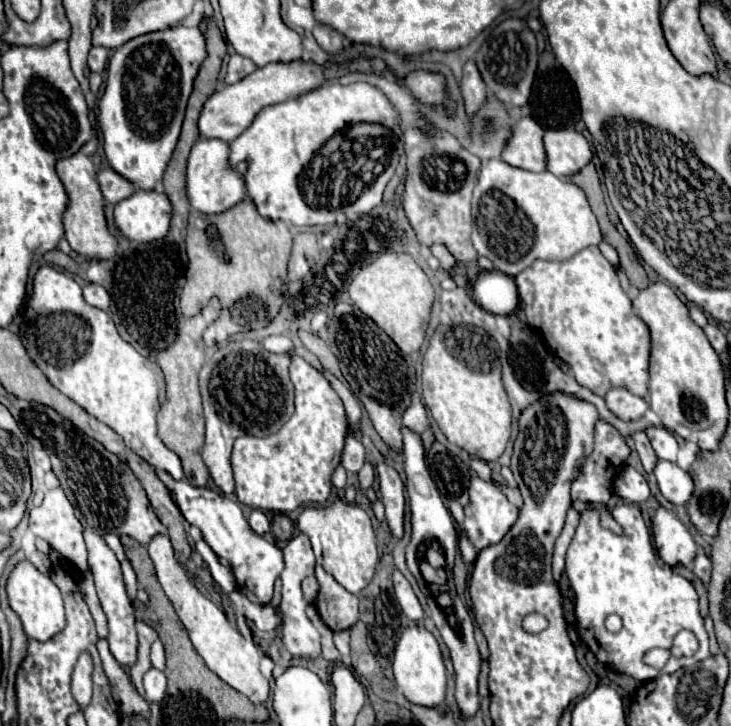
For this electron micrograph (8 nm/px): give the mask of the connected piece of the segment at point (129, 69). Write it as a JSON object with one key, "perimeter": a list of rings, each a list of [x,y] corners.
{"perimeter":[[[185,26],[137,36],[111,56],[97,122],[109,166],[135,188],[149,192],[161,182],[177,144],[187,98],[203,58],[205,40],[201,30]]]}

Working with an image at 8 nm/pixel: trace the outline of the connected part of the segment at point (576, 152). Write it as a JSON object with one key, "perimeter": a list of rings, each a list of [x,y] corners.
{"perimeter":[[[545,130],[543,136],[547,170],[555,176],[571,176],[591,160],[591,148],[583,134],[575,130]]]}

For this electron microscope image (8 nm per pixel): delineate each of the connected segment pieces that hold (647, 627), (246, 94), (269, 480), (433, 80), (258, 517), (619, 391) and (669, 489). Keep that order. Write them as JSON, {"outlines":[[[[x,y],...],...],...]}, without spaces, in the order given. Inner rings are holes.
{"outlines":[[[[617,504],[611,508],[613,518],[621,524],[623,534],[605,530],[599,522],[597,510],[581,512],[581,522],[567,548],[567,576],[575,592],[575,618],[583,644],[595,658],[611,670],[647,682],[661,674],[677,672],[709,658],[709,636],[699,614],[697,592],[693,584],[671,572],[669,566],[657,564],[657,554],[651,544],[649,530],[643,522],[641,510],[635,504]],[[609,614],[619,614],[623,628],[617,634],[605,630],[603,620]],[[681,630],[691,630],[699,640],[699,650],[691,658],[675,658],[657,670],[643,662],[643,654],[651,648],[671,648]]],[[[267,64],[265,68],[255,70],[253,74],[245,76],[245,80],[225,86],[223,90],[209,96],[205,102],[201,116],[199,116],[199,132],[203,138],[219,138],[223,142],[233,142],[257,116],[257,112],[269,104],[277,104],[281,100],[289,100],[289,96],[299,96],[301,92],[309,92],[317,88],[327,78],[337,78],[339,72],[331,64],[315,66],[315,64]]],[[[293,356],[289,376],[295,386],[295,412],[289,422],[265,438],[237,438],[231,456],[239,502],[271,512],[291,512],[305,502],[325,502],[329,498],[331,474],[341,462],[349,430],[343,402],[319,370]]],[[[427,72],[409,74],[405,86],[421,102],[441,104],[445,98],[445,78],[439,74],[427,74]]],[[[253,510],[249,516],[249,526],[257,536],[263,536],[267,532],[271,532],[271,522],[267,520],[267,516],[261,510]]],[[[613,388],[613,390],[609,390],[605,402],[607,402],[607,408],[613,414],[617,414],[619,418],[623,418],[623,420],[637,420],[649,408],[645,398],[629,392],[627,388]]],[[[659,458],[653,468],[653,474],[657,478],[659,490],[665,496],[665,500],[675,502],[675,504],[685,504],[689,500],[693,492],[693,480],[675,462],[667,462]]]]}

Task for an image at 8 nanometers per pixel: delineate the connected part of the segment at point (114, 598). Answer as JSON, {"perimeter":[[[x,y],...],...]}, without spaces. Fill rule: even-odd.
{"perimeter":[[[85,530],[85,542],[87,542],[87,550],[89,550],[89,566],[95,578],[95,586],[97,586],[97,594],[101,600],[101,606],[109,618],[109,646],[111,652],[115,656],[115,660],[121,666],[129,666],[135,662],[135,650],[137,650],[137,632],[135,632],[135,616],[133,616],[133,606],[125,594],[125,584],[123,584],[123,576],[121,576],[121,568],[119,562],[115,558],[115,554],[109,550],[109,546],[103,542],[101,536],[97,536],[91,530]]]}

